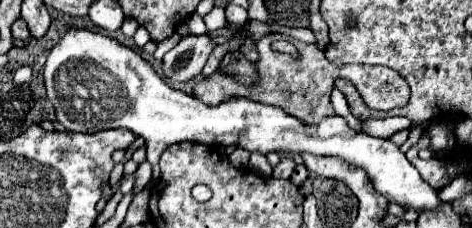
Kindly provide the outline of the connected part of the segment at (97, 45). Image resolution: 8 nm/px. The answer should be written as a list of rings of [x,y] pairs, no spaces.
[[[85,29],[67,31],[63,35],[63,39],[51,49],[47,63],[45,63],[43,77],[45,77],[45,87],[47,87],[47,99],[55,107],[57,121],[67,131],[97,133],[97,131],[119,129],[119,127],[129,129],[135,135],[141,135],[145,139],[147,161],[153,167],[159,165],[159,157],[161,157],[163,149],[167,149],[167,145],[173,145],[175,141],[199,141],[199,143],[211,145],[211,147],[235,145],[235,147],[247,149],[251,153],[261,153],[261,155],[267,155],[271,151],[293,153],[293,155],[311,153],[311,155],[319,155],[319,157],[339,157],[339,159],[363,169],[367,173],[367,177],[371,179],[375,191],[381,193],[387,201],[401,205],[403,209],[435,211],[439,205],[443,205],[443,201],[439,199],[439,191],[435,187],[427,185],[427,181],[423,181],[419,171],[407,161],[405,153],[401,153],[393,141],[371,137],[367,133],[355,131],[349,127],[349,123],[341,115],[323,117],[323,121],[319,121],[319,125],[307,125],[295,117],[289,117],[279,107],[273,107],[267,103],[257,103],[257,101],[251,101],[247,97],[231,97],[219,105],[207,105],[207,103],[199,101],[199,97],[195,97],[195,95],[187,95],[183,91],[169,87],[139,53],[135,53],[133,49],[129,49],[129,47],[125,47],[125,45],[117,43],[115,39],[109,39],[101,33],[91,33]]]

